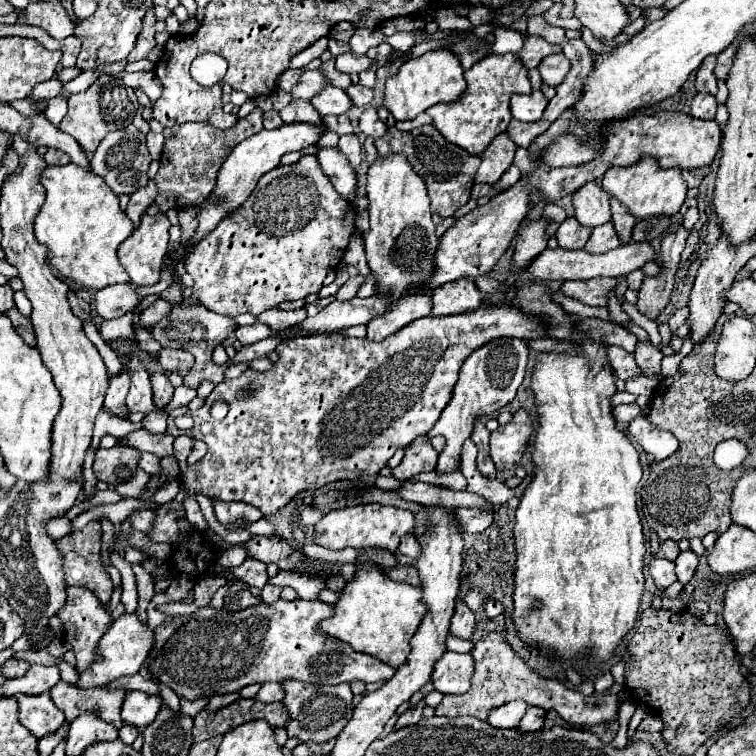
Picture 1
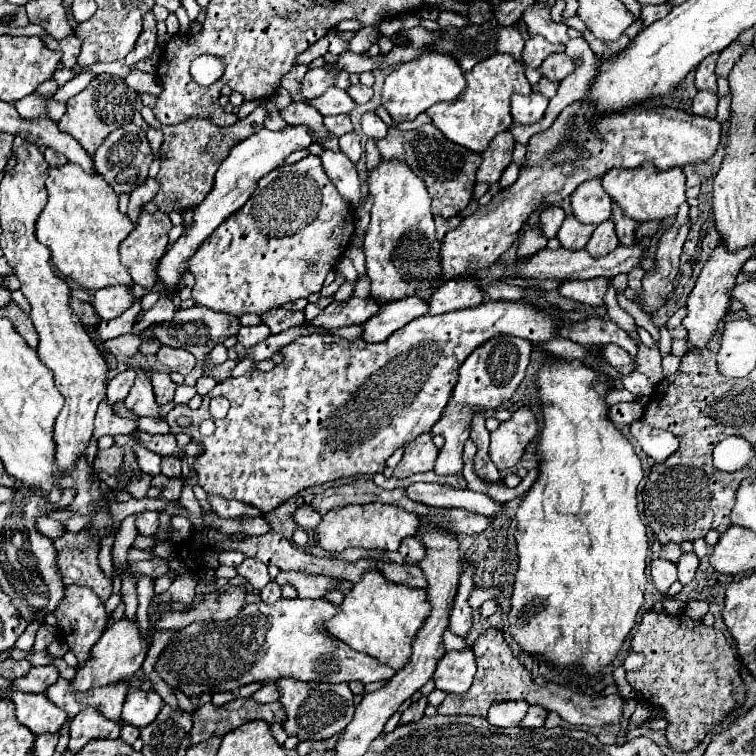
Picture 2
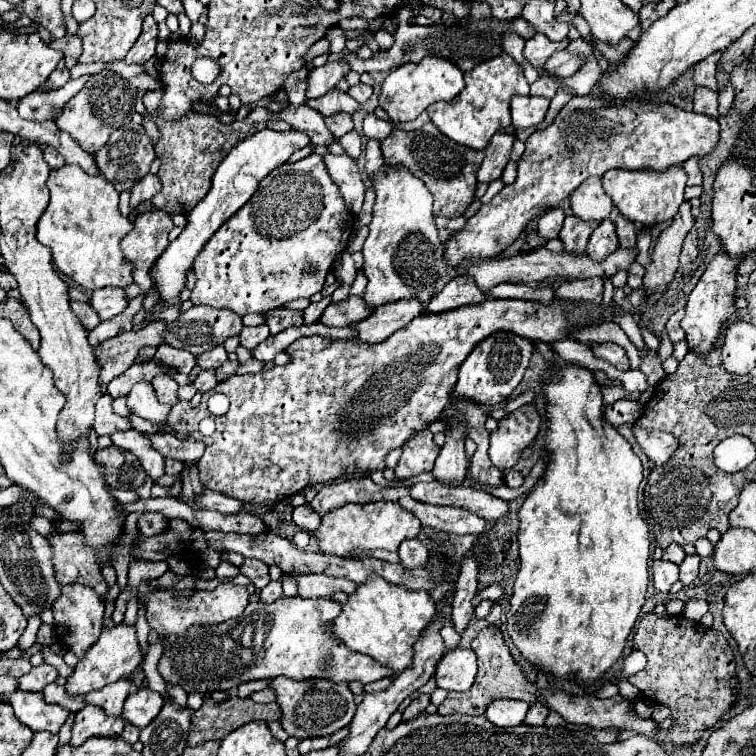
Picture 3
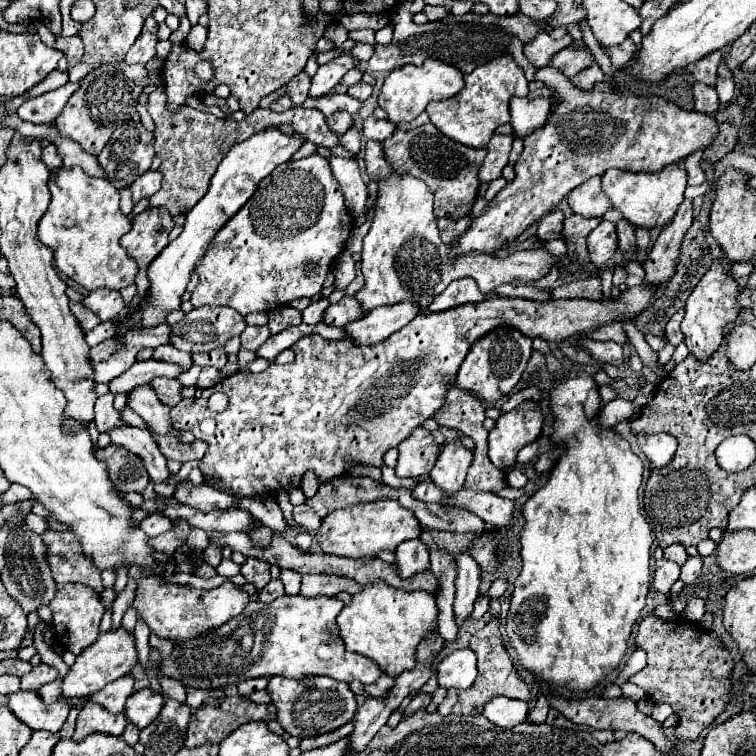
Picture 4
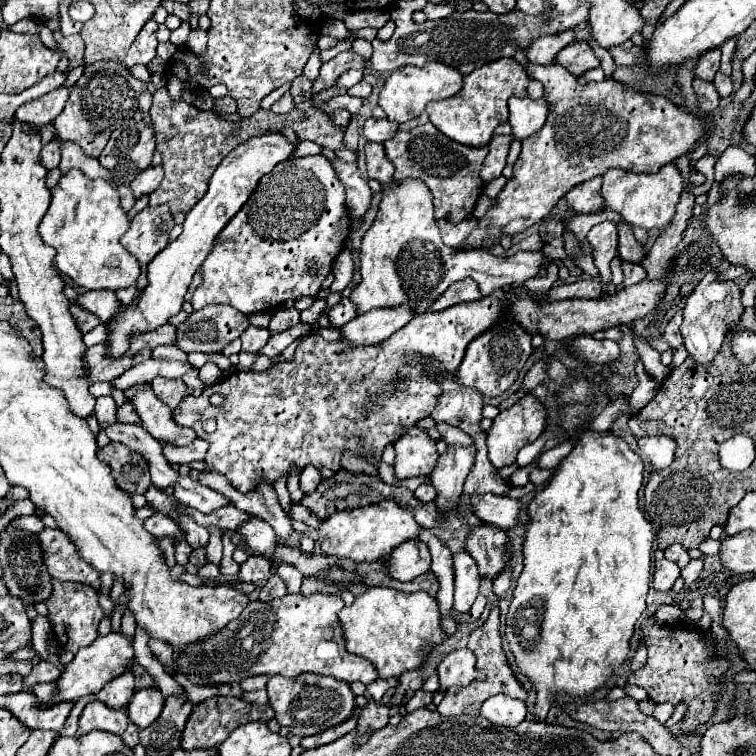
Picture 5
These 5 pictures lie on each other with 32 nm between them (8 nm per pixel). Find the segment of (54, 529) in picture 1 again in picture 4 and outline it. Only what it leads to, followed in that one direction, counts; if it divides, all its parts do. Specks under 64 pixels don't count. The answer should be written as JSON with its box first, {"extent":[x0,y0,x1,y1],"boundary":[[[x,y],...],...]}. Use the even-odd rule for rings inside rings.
{"extent":[24,514,48,534],"boundary":[[[36,514],[26,516],[26,518],[24,518],[24,526],[30,528],[32,532],[36,532],[36,534],[42,534],[42,532],[48,528],[46,522],[44,522],[44,518],[42,518],[42,516],[36,516]]]}

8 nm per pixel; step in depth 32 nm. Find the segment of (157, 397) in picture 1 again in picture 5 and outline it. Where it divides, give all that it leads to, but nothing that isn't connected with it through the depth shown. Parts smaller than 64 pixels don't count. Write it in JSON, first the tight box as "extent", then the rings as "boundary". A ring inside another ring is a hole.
{"extent":[150,376,188,410],"boundary":[[[156,376],[150,384],[152,384],[152,390],[156,392],[156,396],[164,404],[168,404],[172,410],[176,408],[176,404],[180,404],[180,400],[184,400],[188,396],[188,388],[180,378],[170,380],[170,378],[164,378],[164,376]]]}

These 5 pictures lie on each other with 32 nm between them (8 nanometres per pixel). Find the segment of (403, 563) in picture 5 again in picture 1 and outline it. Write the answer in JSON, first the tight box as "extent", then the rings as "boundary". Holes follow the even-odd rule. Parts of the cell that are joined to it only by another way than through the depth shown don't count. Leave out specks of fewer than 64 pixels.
{"extent":[398,534,421,558],"boundary":[[[406,534],[406,536],[401,538],[398,552],[404,554],[404,556],[408,556],[408,558],[416,558],[416,556],[420,556],[421,554],[421,547],[414,535]]]}

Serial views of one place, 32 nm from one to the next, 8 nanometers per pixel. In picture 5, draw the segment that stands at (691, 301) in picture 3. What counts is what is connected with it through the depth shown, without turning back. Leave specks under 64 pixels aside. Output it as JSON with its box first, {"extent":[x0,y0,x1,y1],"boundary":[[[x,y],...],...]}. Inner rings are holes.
{"extent":[680,272,744,364],"boundary":[[[708,272],[702,278],[702,282],[694,288],[694,292],[688,296],[680,332],[684,338],[684,346],[688,350],[688,356],[696,360],[696,364],[710,364],[718,356],[728,332],[732,330],[734,324],[740,322],[740,316],[744,312],[744,306],[740,300],[742,300],[742,292],[738,284],[732,280],[718,282],[714,272]]]}

